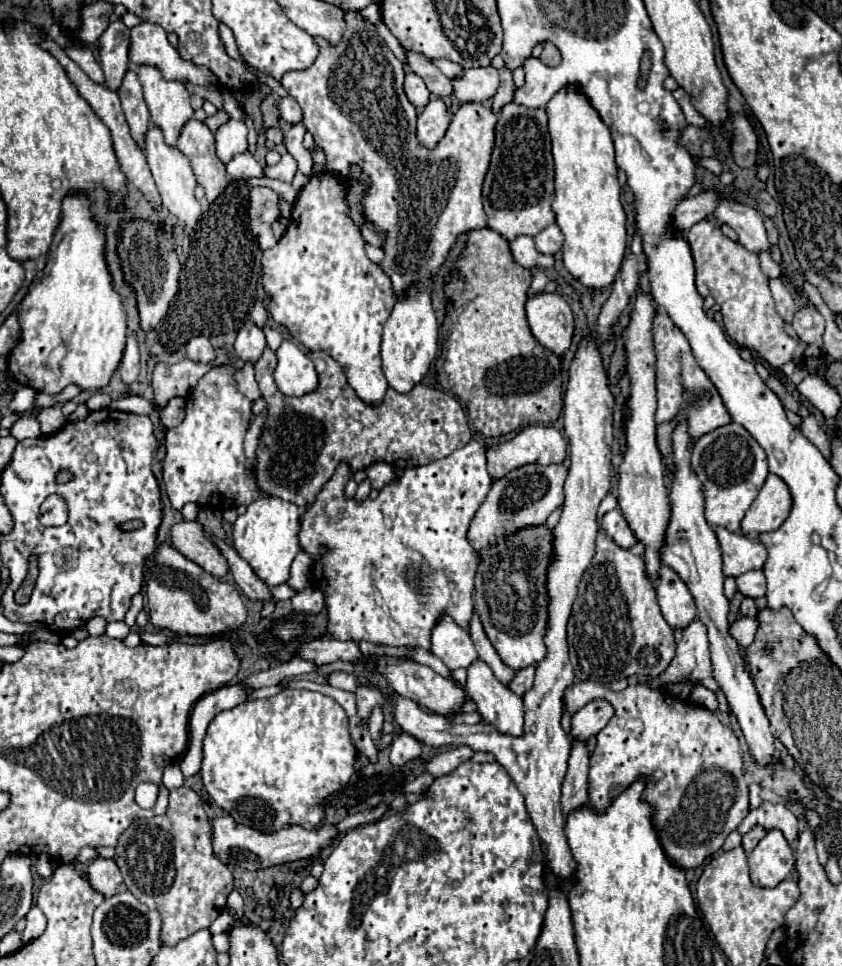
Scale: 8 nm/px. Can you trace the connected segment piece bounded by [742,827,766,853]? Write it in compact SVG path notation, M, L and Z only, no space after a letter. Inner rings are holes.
M754 827L754 831L748 831L746 835L742 835L742 847L744 847L744 851L750 853L764 835L766 835L766 831L762 831L762 827Z

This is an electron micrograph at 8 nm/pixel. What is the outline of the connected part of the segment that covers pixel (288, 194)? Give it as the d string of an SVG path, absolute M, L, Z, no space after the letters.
M266 176L262 178L245 178L246 183L251 187L264 186L269 187L281 195L290 205L293 205L295 198L297 198L298 192L292 187L291 184L278 181L275 179L270 179Z

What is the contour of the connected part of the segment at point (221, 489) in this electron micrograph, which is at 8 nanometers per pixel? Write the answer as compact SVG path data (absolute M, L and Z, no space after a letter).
M226 363L210 369L186 399L184 421L166 433L164 487L172 509L180 511L186 503L214 505L220 511L250 505L262 497L256 469L246 467L244 435L252 419L252 403L238 387L234 373L240 367Z

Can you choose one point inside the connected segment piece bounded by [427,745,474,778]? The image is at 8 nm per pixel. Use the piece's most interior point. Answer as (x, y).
(443, 763)

